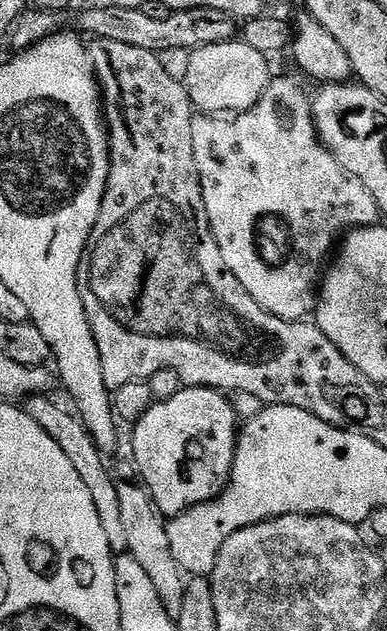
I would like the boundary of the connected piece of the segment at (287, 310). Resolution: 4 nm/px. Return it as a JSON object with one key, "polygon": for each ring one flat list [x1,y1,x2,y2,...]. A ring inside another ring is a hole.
{"polygon":[[306,74,294,75,294,78,269,77,259,100,255,100,249,110,201,110,189,118,188,128,212,237,223,248,227,265,242,274,253,294,259,296,258,304,267,313,288,322,310,317,311,299,319,271,326,261,325,253,334,249,335,239,350,225,348,222,357,210,353,203,354,183,344,170,333,166,333,161,317,150,319,142,313,142,313,130,309,130,309,114,317,114,313,104,324,93,324,85,314,85],[293,110,297,110,297,118,293,118]]}

